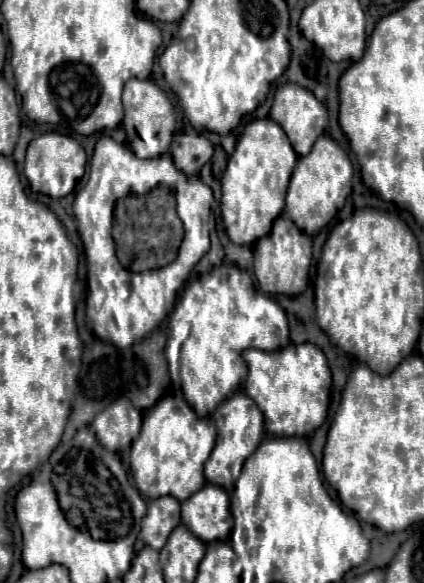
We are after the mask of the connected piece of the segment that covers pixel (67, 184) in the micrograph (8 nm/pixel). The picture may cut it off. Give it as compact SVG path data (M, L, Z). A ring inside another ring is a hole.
M46 132L28 144L24 174L28 178L32 192L46 194L52 198L62 198L74 190L76 182L84 176L84 170L86 170L86 152L80 146L80 142L74 140L72 136Z

